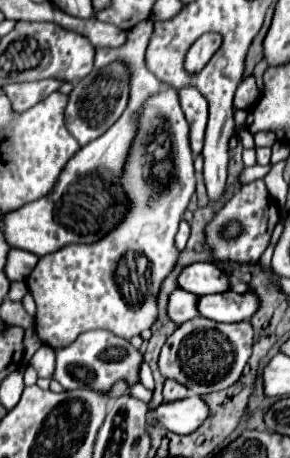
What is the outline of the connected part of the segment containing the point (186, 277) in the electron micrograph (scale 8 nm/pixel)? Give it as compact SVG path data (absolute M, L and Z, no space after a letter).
M193 264L181 272L179 288L197 296L219 294L229 290L229 274L213 264Z

